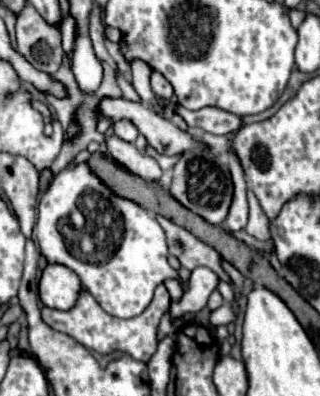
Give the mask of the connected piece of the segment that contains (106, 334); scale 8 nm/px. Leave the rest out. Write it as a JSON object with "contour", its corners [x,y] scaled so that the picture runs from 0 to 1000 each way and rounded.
{"contour":[[[494,720],[469,775],[463,775],[444,795],[413,801],[413,806],[369,806],[369,801],[338,795],[338,790],[300,765],[300,755],[294,755],[275,735],[256,735],[244,765],[238,765],[219,785],[181,785],[181,780],[150,780],[150,775],[138,775],[138,780],[131,780],[131,806],[138,806],[163,831],[219,846],[225,856],[238,856],[244,866],[256,866],[263,876],[275,876],[275,881],[288,881],[288,886],[306,886],[306,891],[381,886],[381,891],[413,896],[413,902],[431,907],[431,912],[463,917],[469,902],[475,902],[481,886],[488,886],[488,871],[494,871],[488,836],[494,836],[500,801],[525,785],[525,775],[531,775],[531,745],[525,745],[525,735],[519,735],[513,720]]]}

